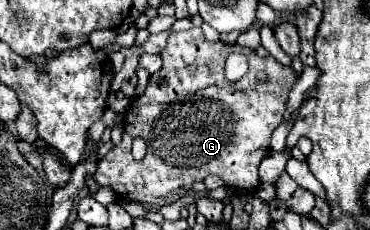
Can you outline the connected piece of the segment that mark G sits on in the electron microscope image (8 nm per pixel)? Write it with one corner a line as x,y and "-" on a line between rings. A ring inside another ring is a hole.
192,26
190,30
184,30
184,32
172,32
168,36
166,48
160,52
160,58
164,62
162,68
150,76
144,96
134,98
130,102
130,108
124,114
122,142
118,146
114,146
98,162
94,180
100,186
114,188
120,194
120,198
124,198
124,200
148,202
152,206
166,204
164,198
167,193
178,190
180,187
184,187
184,190
188,192
192,182
204,180
208,174
220,176
224,180
224,184
232,190
255,191
260,186
258,166
260,166
262,158
270,152
270,134
284,118
288,94
290,94
292,86
298,82
298,74
292,70
292,66
284,66
272,56
260,58
250,48
244,48
238,44
228,46
220,40
210,42
204,38
202,30
196,26
-
232,52
244,54
248,58
248,74
236,82
230,82
224,74
224,62
-
258,72
266,74
264,82
260,82
256,78
-
162,76
168,80
168,84
166,84
166,88
158,90
156,80
-
134,138
144,138
148,144
148,152
146,152
144,160
140,160
140,162
136,162
130,156

